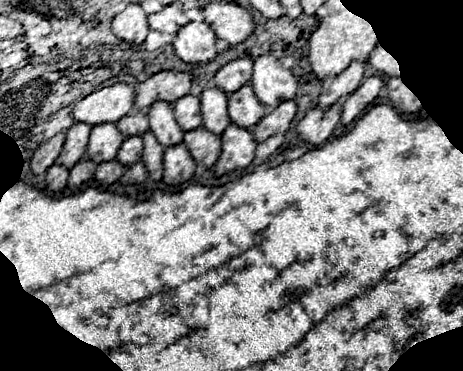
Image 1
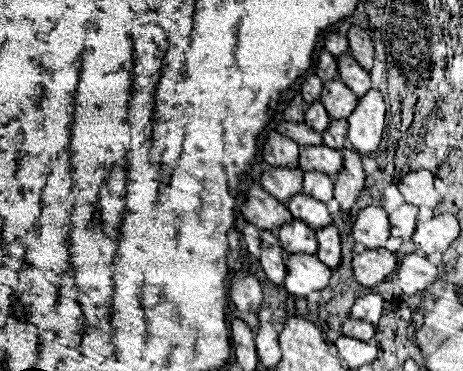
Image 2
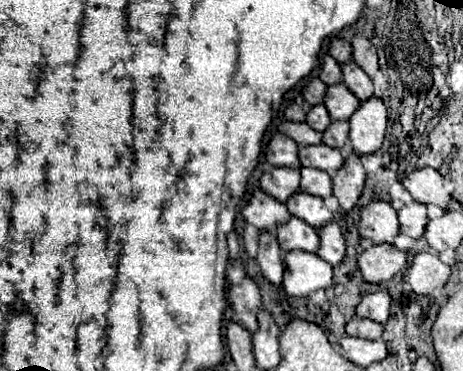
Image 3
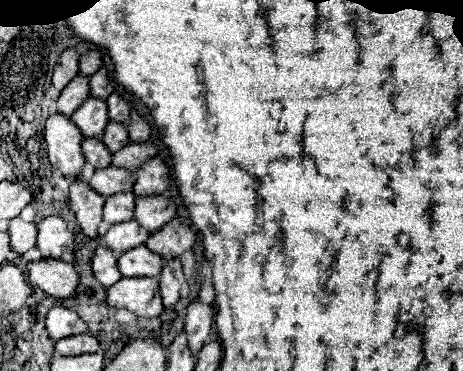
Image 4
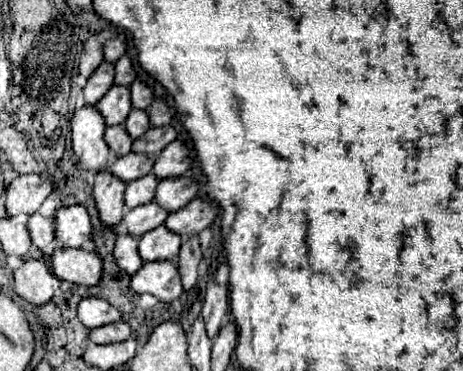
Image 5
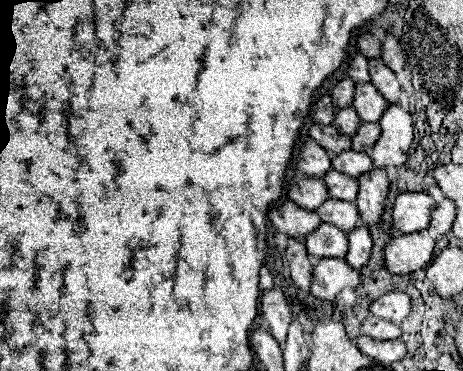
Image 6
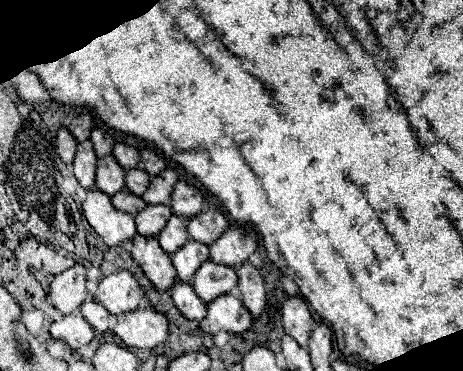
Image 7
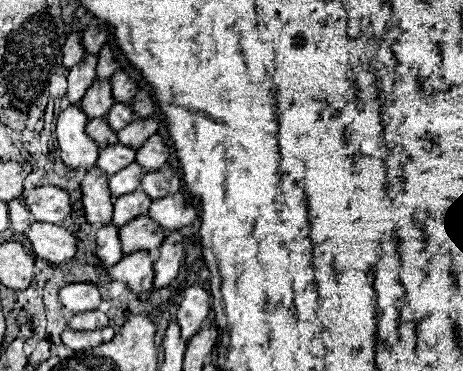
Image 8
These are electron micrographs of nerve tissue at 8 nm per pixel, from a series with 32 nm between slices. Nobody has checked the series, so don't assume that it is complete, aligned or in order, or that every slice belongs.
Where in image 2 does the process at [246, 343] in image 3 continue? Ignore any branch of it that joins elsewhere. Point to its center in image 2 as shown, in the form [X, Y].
[244, 341]

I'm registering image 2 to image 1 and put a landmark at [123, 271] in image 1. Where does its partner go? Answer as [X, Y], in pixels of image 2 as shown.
[219, 53]

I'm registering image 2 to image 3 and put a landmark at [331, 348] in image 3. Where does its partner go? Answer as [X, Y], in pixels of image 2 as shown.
[328, 349]

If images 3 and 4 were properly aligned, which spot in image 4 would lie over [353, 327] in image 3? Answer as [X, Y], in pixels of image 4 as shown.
[87, 342]

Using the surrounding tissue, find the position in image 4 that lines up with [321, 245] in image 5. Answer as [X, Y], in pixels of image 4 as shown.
[301, 266]

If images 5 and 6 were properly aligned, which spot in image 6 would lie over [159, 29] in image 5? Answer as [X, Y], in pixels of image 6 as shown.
[321, 26]

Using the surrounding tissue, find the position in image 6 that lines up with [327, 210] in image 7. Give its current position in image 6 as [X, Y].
[195, 230]

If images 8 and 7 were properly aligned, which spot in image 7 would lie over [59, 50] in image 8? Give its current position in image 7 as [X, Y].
[54, 153]

